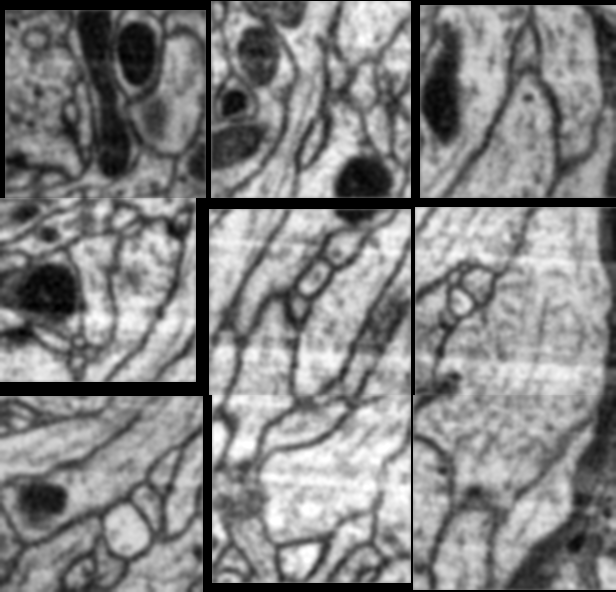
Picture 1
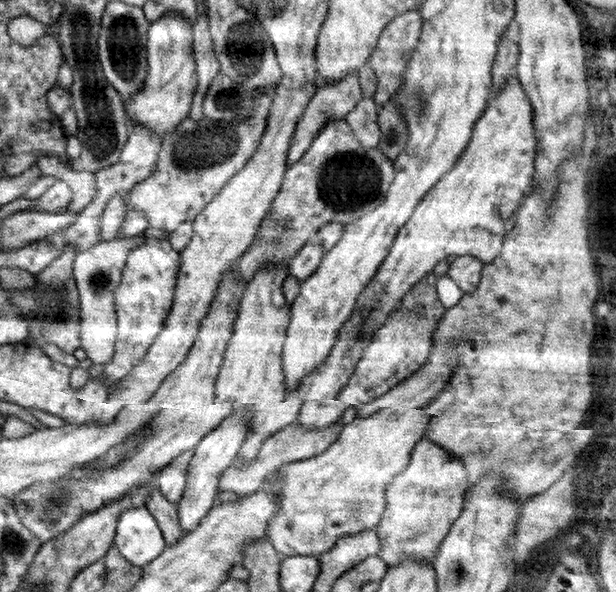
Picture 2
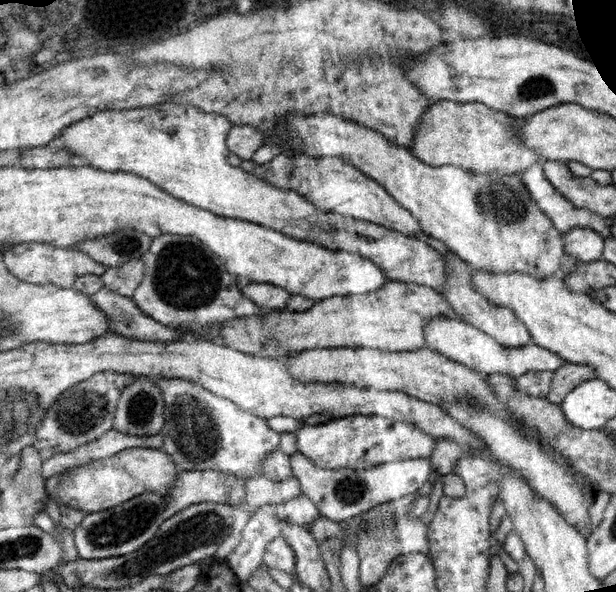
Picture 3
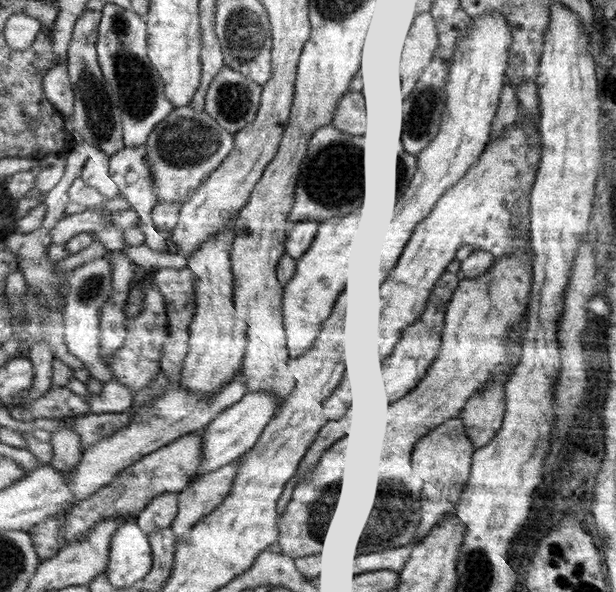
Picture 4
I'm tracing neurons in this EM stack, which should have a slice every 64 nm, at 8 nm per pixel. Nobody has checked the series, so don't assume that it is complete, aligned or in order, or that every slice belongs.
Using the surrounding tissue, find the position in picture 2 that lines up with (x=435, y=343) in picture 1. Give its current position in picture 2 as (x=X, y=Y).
(x=422, y=332)

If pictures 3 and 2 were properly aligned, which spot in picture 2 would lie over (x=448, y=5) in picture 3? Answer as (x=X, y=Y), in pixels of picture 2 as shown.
(x=561, y=509)

